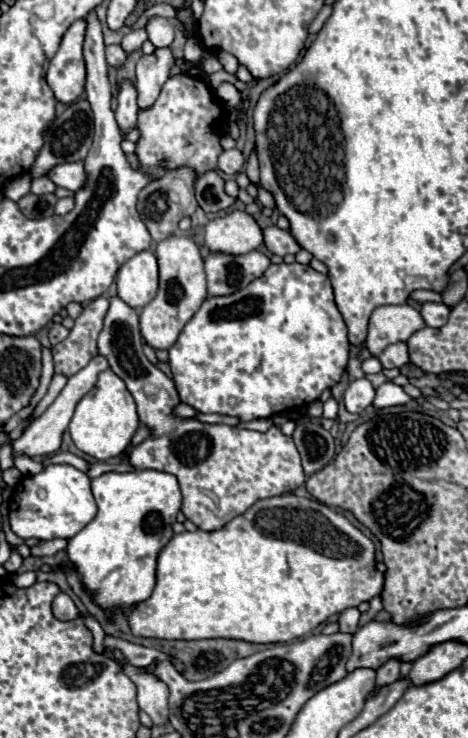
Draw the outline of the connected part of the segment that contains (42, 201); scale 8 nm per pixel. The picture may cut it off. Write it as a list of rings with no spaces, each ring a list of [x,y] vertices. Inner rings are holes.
[[[26,194],[24,198],[18,200],[18,206],[24,212],[24,216],[28,216],[28,218],[46,218],[46,216],[54,214],[56,200],[58,198],[54,194],[44,194],[44,196]]]

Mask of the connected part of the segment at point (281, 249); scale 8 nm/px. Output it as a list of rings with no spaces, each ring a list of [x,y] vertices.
[[[278,226],[264,228],[264,244],[272,254],[278,254],[278,256],[296,254],[300,250],[300,244],[294,240],[294,236]]]

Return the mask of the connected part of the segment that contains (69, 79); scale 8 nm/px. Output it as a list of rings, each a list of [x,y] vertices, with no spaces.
[[[76,20],[64,34],[58,52],[50,60],[46,82],[52,88],[58,102],[70,104],[84,94],[86,68],[82,58],[82,42],[86,32],[86,20]]]

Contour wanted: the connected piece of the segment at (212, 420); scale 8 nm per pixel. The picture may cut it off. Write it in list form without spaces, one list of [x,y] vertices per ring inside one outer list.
[[[198,414],[196,418],[208,424],[230,424],[230,426],[240,424],[240,420],[236,420],[234,416],[220,416],[220,414]]]

